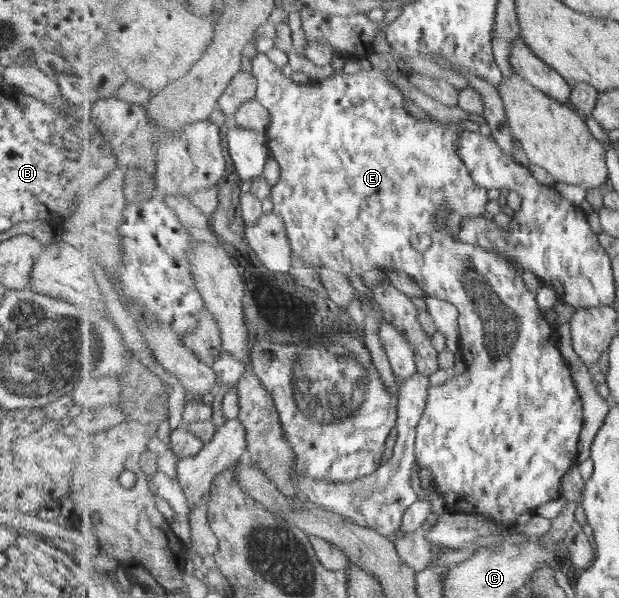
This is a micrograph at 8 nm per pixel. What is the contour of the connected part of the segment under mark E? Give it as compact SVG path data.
M258 53L252 60L252 72L257 79L256 99L268 108L272 114L272 124L268 126L268 145L280 166L280 177L272 188L271 202L273 211L280 214L285 222L287 234L290 238L294 255L300 257L306 266L325 268L339 271L345 276L349 274L363 274L375 268L379 270L404 271L411 276L417 285L425 292L425 296L440 298L452 302L460 312L460 353L467 363L467 372L454 375L442 385L432 385L429 389L425 412L419 422L416 433L416 463L431 473L435 485L435 492L445 499L445 509L448 512L469 513L481 515L494 521L520 523L533 511L552 500L562 497L562 481L578 459L581 432L584 430L584 400L580 389L573 378L572 368L564 359L560 351L560 335L555 328L545 320L544 311L537 300L537 290L529 290L523 280L523 269L514 265L503 253L488 251L485 247L478 247L455 239L460 233L465 219L483 217L489 196L487 187L477 184L472 177L464 159L460 157L458 140L467 133L459 123L436 121L432 117L415 118L405 106L409 98L403 90L389 80L389 76L379 69L369 72L359 71L356 74L343 74L341 71L322 82L315 84L295 84L291 78L283 75L282 68L269 60L265 53Z

